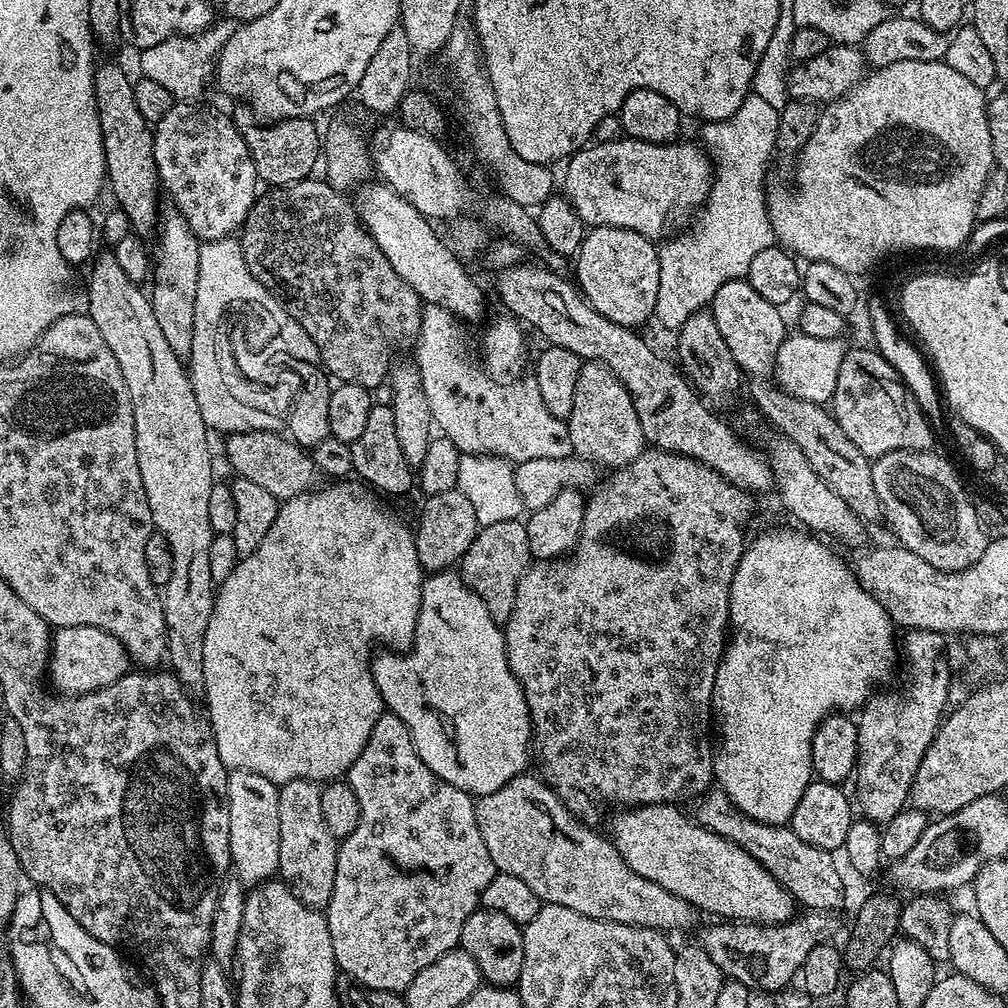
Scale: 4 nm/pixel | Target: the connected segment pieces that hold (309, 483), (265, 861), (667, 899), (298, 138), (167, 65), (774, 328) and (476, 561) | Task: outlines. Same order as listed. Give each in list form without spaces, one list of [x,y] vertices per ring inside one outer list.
[[[233,432],[227,437],[228,445],[224,452],[228,455],[228,464],[236,471],[235,475],[242,480],[249,480],[270,490],[274,498],[281,502],[294,498],[303,492],[313,491],[317,487],[318,469],[311,455],[300,445],[295,444],[291,438],[280,432]]]
[[[231,769],[228,773],[228,805],[230,806],[230,854],[232,855],[231,871],[245,886],[259,886],[265,880],[273,879],[279,873],[278,866],[278,794],[277,784],[262,774],[250,774],[250,770]]]
[[[518,775],[509,784],[502,786],[502,790],[494,790],[494,794],[486,794],[475,801],[478,830],[482,830],[482,842],[486,842],[486,850],[490,850],[490,858],[497,873],[505,872],[514,878],[522,878],[522,882],[534,890],[541,902],[566,906],[566,910],[574,910],[586,918],[655,928],[657,932],[665,934],[697,927],[698,909],[693,904],[678,898],[678,894],[670,894],[670,890],[658,886],[658,882],[650,882],[650,878],[634,874],[634,870],[630,870],[630,866],[626,866],[618,854],[611,839],[604,837],[603,840],[598,833],[588,829],[587,823],[577,822],[568,807],[539,775],[528,775]]]
[[[240,106],[237,112],[231,113],[231,118],[250,150],[250,158],[254,158],[257,177],[263,183],[265,180],[265,185],[293,184],[307,180],[315,173],[312,171],[316,168],[316,160],[318,164],[322,156],[322,132],[321,129],[316,129],[315,119],[291,116],[288,120],[261,122],[248,106]]]
[[[227,18],[213,23],[211,28],[205,32],[196,32],[193,36],[171,36],[166,38],[166,42],[158,42],[158,46],[150,46],[139,53],[140,56],[140,76],[150,78],[154,82],[159,82],[166,90],[170,90],[173,101],[176,102],[196,102],[207,86],[208,80],[213,79],[214,65],[220,55],[222,46],[230,42],[230,38],[236,33],[237,21]]]
[[[747,279],[731,280],[720,287],[718,294],[714,294],[710,311],[741,373],[752,378],[771,377],[776,366],[778,346],[782,346],[786,335],[784,316],[780,313],[783,311],[777,305],[766,302],[766,298],[761,298]]]
[[[523,519],[510,522],[494,522],[494,526],[483,526],[479,529],[473,544],[458,563],[458,571],[466,586],[482,598],[490,618],[498,625],[508,623],[514,610],[514,598],[518,594],[518,582],[530,567],[530,542],[528,525]]]

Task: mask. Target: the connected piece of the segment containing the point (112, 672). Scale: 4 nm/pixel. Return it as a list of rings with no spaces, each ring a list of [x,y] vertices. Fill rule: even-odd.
[[[70,626],[57,628],[52,634],[52,654],[48,657],[47,675],[50,684],[61,697],[75,698],[88,692],[110,688],[114,682],[127,676],[130,671],[128,651],[106,630],[94,626]]]

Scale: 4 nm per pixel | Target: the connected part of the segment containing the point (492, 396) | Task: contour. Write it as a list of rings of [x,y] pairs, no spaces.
[[[423,305],[419,338],[414,346],[414,363],[422,375],[423,390],[429,399],[432,420],[437,429],[450,438],[463,455],[500,456],[514,464],[531,459],[573,455],[567,423],[554,418],[543,405],[535,379],[528,378],[524,382],[510,384],[514,382],[503,382],[490,376],[477,361],[474,362],[461,328],[461,321],[444,307]]]

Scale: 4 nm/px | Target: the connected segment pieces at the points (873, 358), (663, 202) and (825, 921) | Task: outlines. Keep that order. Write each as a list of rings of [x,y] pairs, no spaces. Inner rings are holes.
[[[849,347],[842,358],[838,382],[830,401],[830,411],[836,417],[846,438],[869,458],[890,454],[894,450],[927,452],[933,447],[934,429],[924,416],[918,402],[905,388],[900,376],[875,347]]]
[[[631,138],[601,144],[589,143],[579,152],[567,157],[563,165],[565,166],[563,195],[567,196],[576,213],[584,219],[585,225],[624,227],[626,230],[637,231],[648,240],[659,241],[673,231],[671,228],[675,224],[682,223],[684,219],[687,221],[694,210],[699,209],[707,201],[708,192],[712,188],[714,169],[711,160],[708,159],[708,153],[699,143],[680,143],[655,144]]]
[[[815,910],[809,911],[808,916],[797,915],[788,921],[787,924],[754,924],[751,922],[712,922],[709,928],[701,927],[699,929],[700,937],[698,943],[702,950],[706,950],[706,954],[710,954],[710,958],[714,961],[714,966],[718,966],[718,970],[724,973],[725,977],[730,980],[742,982],[742,986],[746,986],[756,994],[777,994],[783,993],[789,987],[788,983],[795,981],[800,974],[802,962],[806,962],[806,954],[810,954],[810,950],[814,950],[814,946],[829,943],[832,932],[832,916]]]

